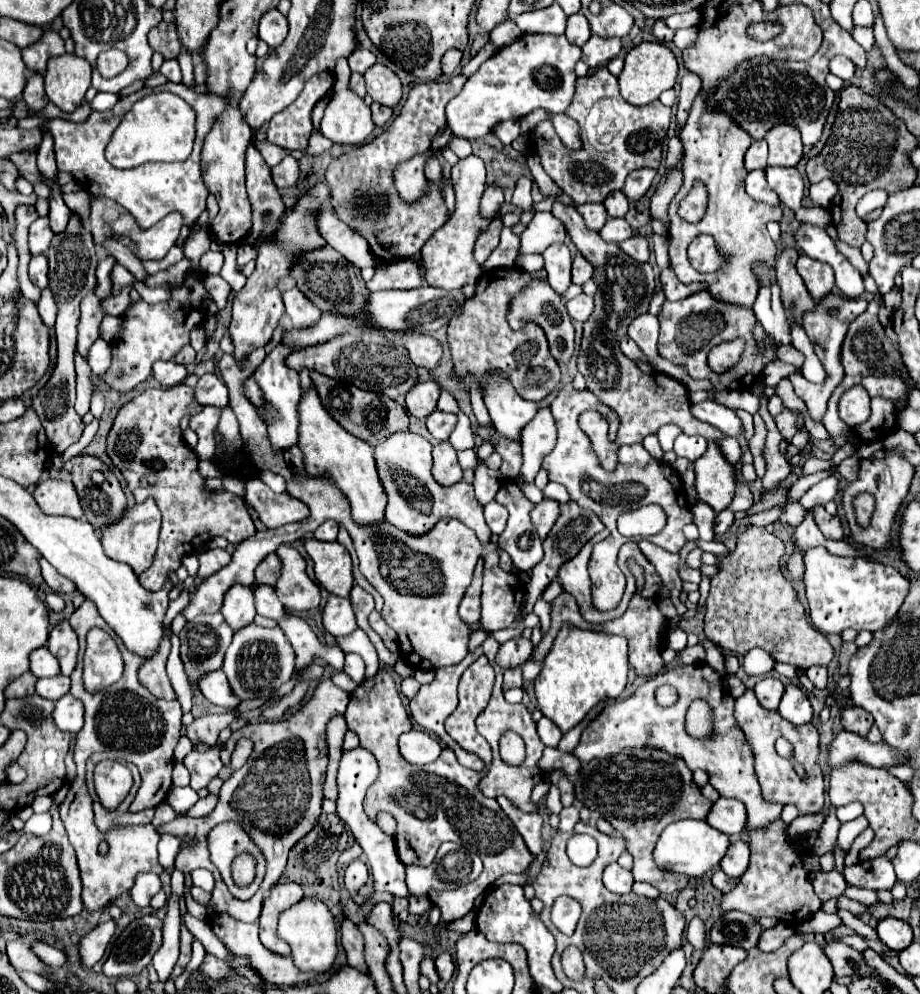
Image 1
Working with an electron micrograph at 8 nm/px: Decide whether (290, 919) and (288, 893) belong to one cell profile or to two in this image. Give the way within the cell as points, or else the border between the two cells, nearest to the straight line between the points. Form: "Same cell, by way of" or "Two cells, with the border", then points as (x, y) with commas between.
Two cells, with the border (290, 957), (290, 946), (284, 940), (281, 940), (276, 933), (278, 921), (280, 915), (285, 910), (288, 910), (293, 904), (297, 904), (304, 897)

